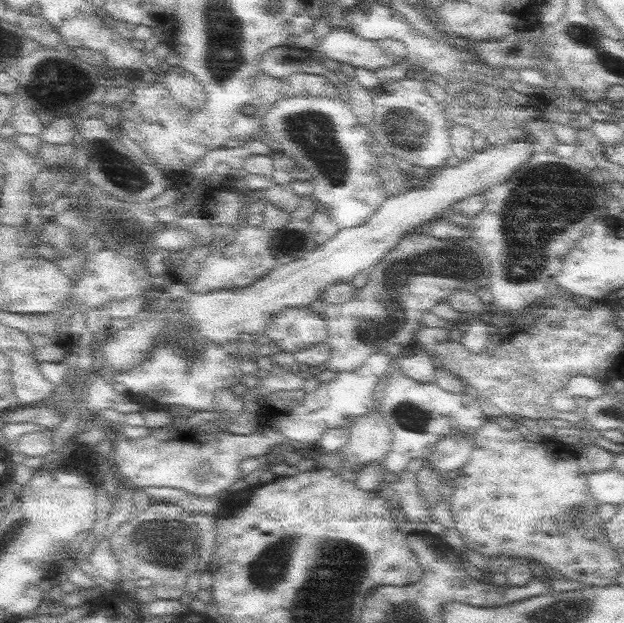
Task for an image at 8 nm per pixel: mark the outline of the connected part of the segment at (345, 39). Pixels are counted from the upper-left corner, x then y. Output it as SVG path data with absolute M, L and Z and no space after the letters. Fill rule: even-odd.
M332 28L313 48L318 57L376 71L400 64L407 57L405 45L396 39L366 40L349 29Z

